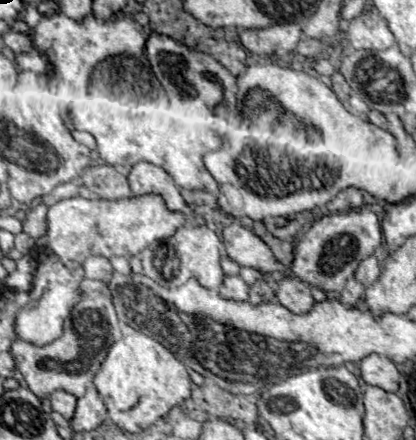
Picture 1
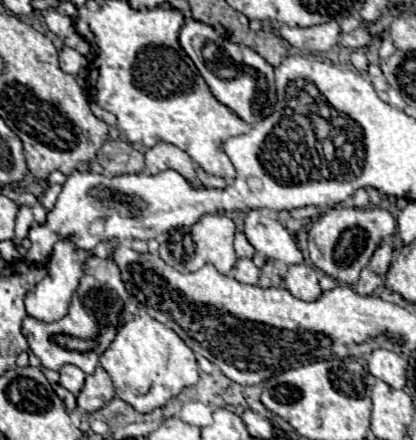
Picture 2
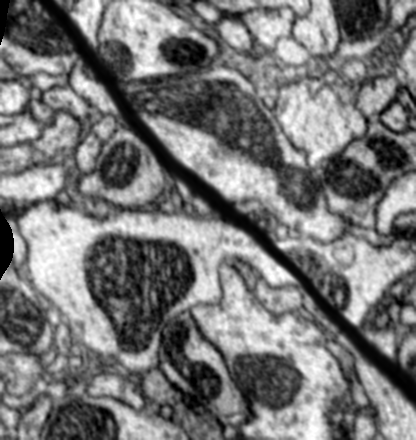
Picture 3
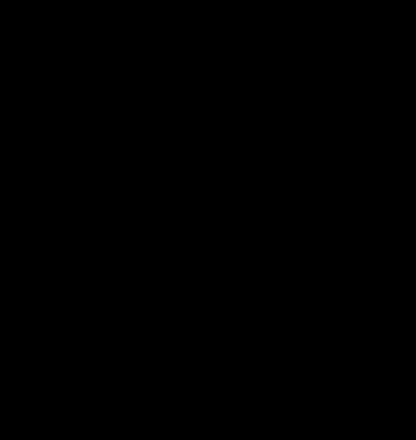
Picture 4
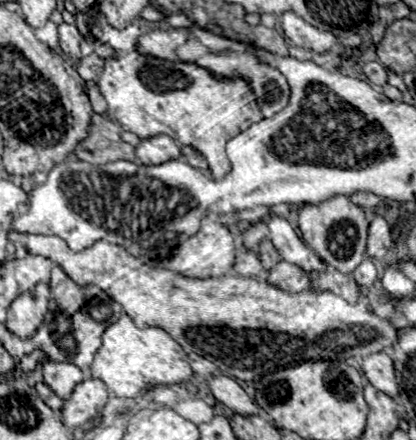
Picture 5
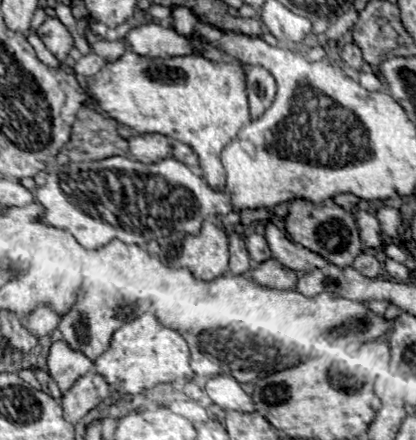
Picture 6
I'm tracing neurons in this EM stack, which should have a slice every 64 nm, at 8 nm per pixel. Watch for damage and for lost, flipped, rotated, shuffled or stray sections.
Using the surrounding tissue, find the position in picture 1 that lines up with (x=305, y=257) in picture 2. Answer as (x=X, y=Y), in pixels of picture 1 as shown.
(x=290, y=267)

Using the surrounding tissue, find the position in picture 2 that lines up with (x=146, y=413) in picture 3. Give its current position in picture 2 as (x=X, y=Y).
(x=271, y=20)

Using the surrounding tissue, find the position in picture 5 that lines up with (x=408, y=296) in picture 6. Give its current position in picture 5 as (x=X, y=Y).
(x=403, y=305)

